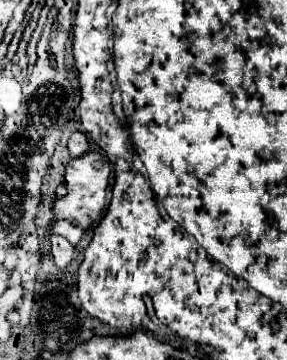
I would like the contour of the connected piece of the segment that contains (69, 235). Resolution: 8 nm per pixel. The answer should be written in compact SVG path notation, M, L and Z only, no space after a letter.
M90 151L82 157L72 159L66 165L66 185L68 185L68 197L57 198L54 201L54 223L52 223L52 233L64 235L72 247L76 247L84 235L84 231L102 215L104 203L106 203L106 187L108 187L108 177L110 177L110 161L98 153Z

